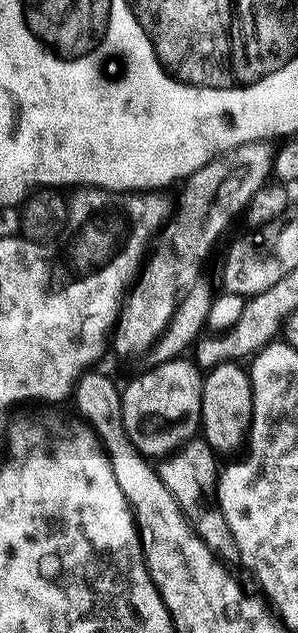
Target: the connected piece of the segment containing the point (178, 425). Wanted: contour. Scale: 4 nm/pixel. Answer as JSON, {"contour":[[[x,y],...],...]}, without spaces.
{"contour":[[[178,358],[146,367],[146,372],[121,388],[123,430],[127,430],[127,438],[146,458],[165,458],[198,435],[203,372],[186,360]]]}

